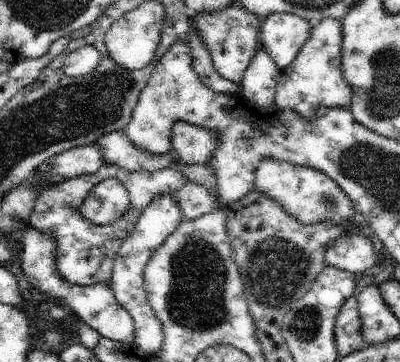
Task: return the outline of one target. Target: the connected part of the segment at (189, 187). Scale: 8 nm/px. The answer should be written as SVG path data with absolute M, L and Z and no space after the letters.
M188 181L188 184L172 195L174 202L178 204L180 212L183 212L182 220L196 220L200 216L224 207L219 203L218 195L210 194L206 186Z

